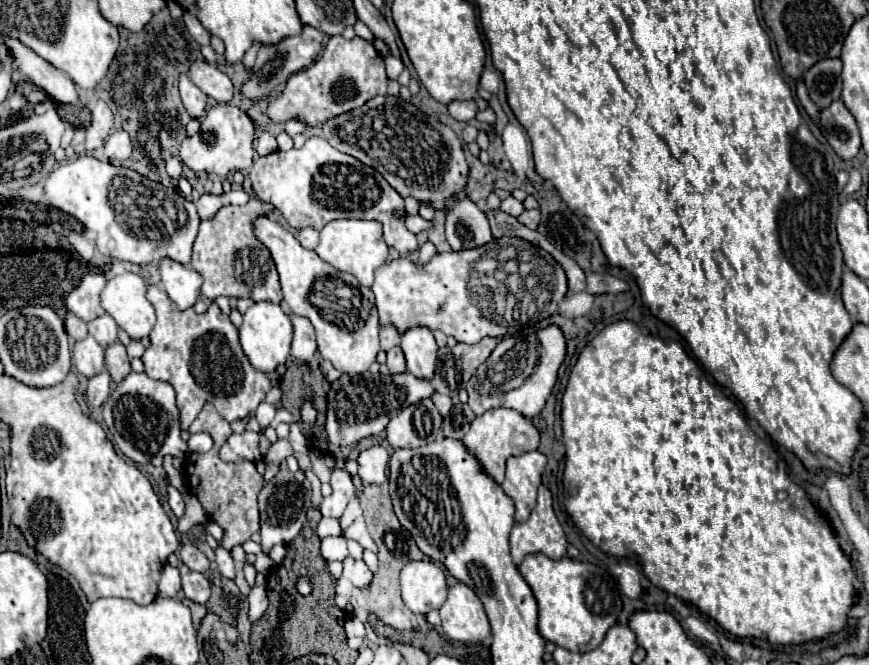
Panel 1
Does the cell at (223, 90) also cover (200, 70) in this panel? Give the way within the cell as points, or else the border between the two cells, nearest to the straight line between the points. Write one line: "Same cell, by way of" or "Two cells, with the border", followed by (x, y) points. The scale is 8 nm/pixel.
Same cell, by way of (207, 86)

